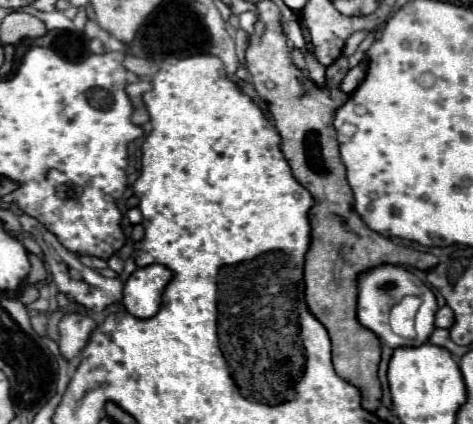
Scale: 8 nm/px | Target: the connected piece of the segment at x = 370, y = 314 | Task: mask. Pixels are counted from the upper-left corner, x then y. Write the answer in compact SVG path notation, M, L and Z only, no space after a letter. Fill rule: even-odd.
M378 264L366 272L362 272L358 276L358 306L356 306L356 312L358 312L358 322L372 330L374 334L378 334L380 342L388 344L390 348L400 348L400 346L420 346L424 342L428 342L432 330L434 330L434 314L438 310L438 304L436 304L436 296L434 292L422 284L420 278L416 278L410 270L406 270L404 266L396 266L396 264ZM400 296L422 296L422 306L418 310L418 336L416 338L400 338L396 336L392 330L390 330L390 324L388 324L388 314L392 310L392 306L396 302L400 302Z

